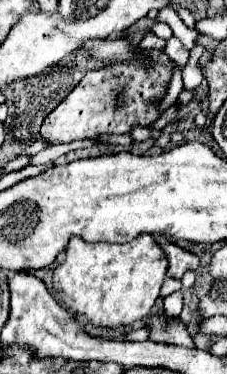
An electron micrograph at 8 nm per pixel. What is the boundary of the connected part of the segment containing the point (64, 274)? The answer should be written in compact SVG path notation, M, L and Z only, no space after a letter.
M141 233L141 237L127 243L87 243L81 237L71 237L65 261L53 271L53 287L67 307L73 303L73 311L97 327L131 325L149 317L167 267L165 251L149 233Z

